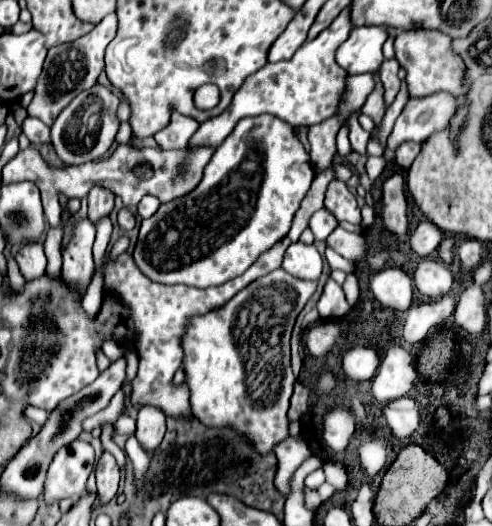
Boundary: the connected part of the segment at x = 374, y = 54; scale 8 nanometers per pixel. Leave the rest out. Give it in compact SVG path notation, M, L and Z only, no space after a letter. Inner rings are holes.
M359 26L353 28L349 40L337 50L337 62L349 74L373 72L383 62L383 42L387 40L387 28L383 26Z

